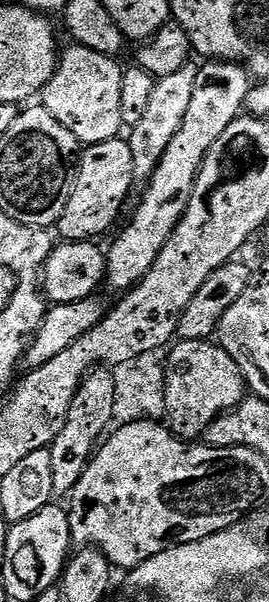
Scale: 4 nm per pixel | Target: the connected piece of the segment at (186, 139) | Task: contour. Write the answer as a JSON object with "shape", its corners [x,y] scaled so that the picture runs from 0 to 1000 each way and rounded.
{"shape":[[[770,100],[751,108],[732,115],[703,186],[688,186],[688,201],[658,226],[643,226],[643,239],[613,246],[599,272],[584,272],[569,292],[543,302],[535,316],[546,317],[535,319],[487,370],[446,385],[442,397],[413,410],[394,410],[390,468],[439,485],[502,480],[554,445],[569,445],[584,425],[599,425],[599,412],[613,412],[628,392],[643,392],[643,379],[658,379],[673,359],[688,359],[732,286],[777,246],[792,246],[822,219],[836,219],[836,213],[851,213],[851,206],[866,206],[866,199],[907,188],[911,159],[926,159],[941,146],[941,130],[918,111],[881,103],[810,100]]]}

